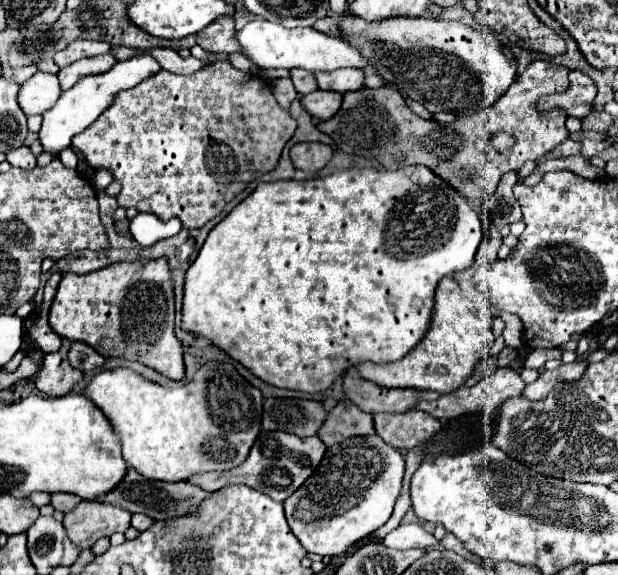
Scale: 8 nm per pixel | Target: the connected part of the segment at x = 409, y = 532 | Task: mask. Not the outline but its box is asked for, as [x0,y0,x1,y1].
[383,523,441,549]

